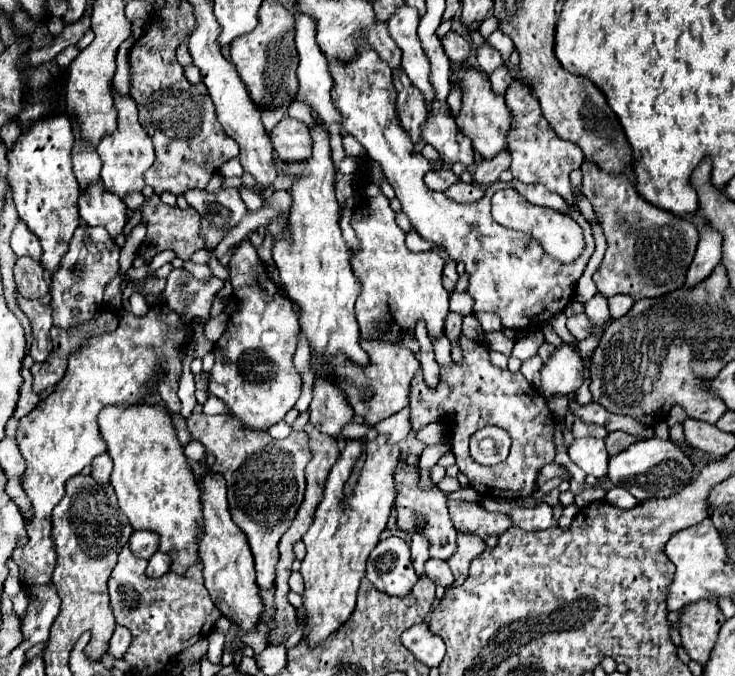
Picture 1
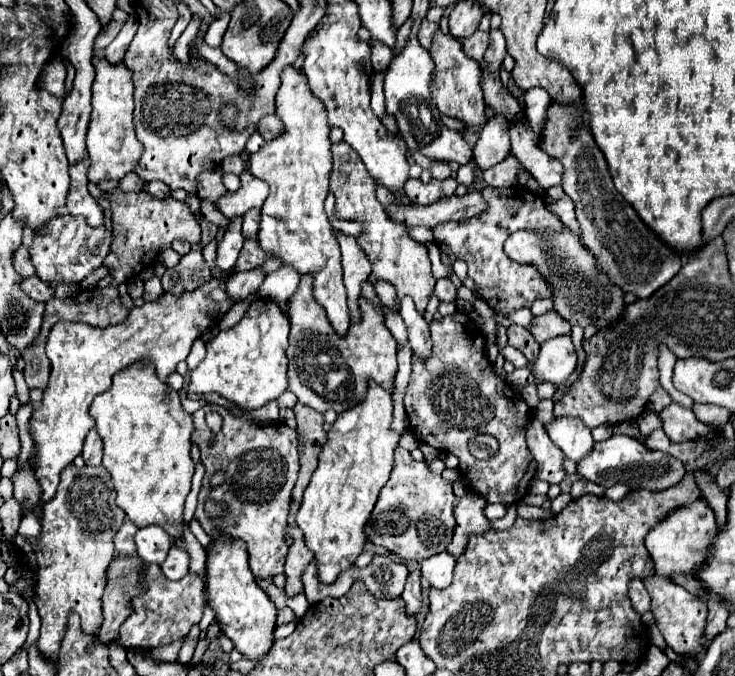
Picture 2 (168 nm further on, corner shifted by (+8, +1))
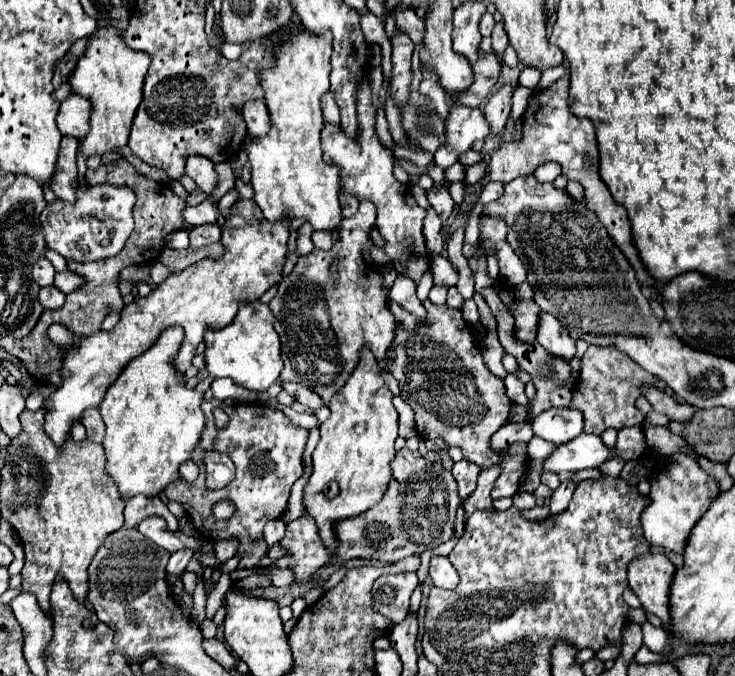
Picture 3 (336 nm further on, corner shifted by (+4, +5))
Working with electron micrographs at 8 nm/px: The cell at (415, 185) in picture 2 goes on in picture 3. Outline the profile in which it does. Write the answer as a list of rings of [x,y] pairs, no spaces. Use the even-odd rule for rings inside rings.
[[[442,187],[442,189],[432,189],[432,191],[428,191],[428,201],[430,201],[432,209],[440,215],[442,225],[444,225],[446,219],[448,219],[448,217],[452,215],[452,211],[454,211],[454,201],[452,201],[448,189]]]

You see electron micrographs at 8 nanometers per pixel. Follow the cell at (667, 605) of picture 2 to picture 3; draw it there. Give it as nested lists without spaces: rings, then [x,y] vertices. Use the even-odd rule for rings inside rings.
[[[644,553],[628,565],[630,589],[640,599],[642,607],[662,619],[668,625],[670,619],[670,583],[674,577],[674,565],[664,553]]]

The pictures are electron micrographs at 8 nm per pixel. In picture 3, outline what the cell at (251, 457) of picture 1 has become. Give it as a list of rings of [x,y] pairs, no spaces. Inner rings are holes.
[[[210,399],[210,401],[202,401],[202,411],[206,415],[206,427],[204,433],[200,435],[200,445],[196,445],[196,465],[198,465],[198,477],[196,481],[188,483],[184,479],[180,481],[172,481],[172,485],[168,485],[168,489],[164,489],[166,497],[170,501],[176,501],[184,507],[184,511],[188,513],[188,517],[192,519],[194,529],[208,541],[216,541],[216,539],[228,539],[228,537],[236,537],[240,541],[240,569],[252,569],[252,565],[256,561],[262,559],[262,555],[266,553],[266,541],[262,537],[262,527],[270,521],[270,519],[278,519],[284,511],[286,511],[286,503],[290,497],[290,489],[294,485],[294,481],[300,477],[300,471],[304,471],[302,467],[302,453],[308,441],[308,431],[294,425],[282,411],[272,409],[272,407],[264,407],[264,405],[226,405],[224,401],[218,399]],[[220,407],[230,415],[230,423],[226,429],[216,429],[214,427],[214,417],[212,417],[212,409]],[[204,451],[220,451],[226,453],[232,463],[236,465],[236,477],[218,491],[210,491],[204,485],[206,473],[204,473],[204,465],[202,465],[202,455]],[[220,501],[232,501],[236,513],[228,519],[228,521],[216,521],[212,515],[212,505],[220,503]]]

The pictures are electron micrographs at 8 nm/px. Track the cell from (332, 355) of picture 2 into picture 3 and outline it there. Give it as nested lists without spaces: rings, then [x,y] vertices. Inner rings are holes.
[[[362,201],[356,215],[340,221],[340,229],[336,229],[336,237],[332,239],[332,249],[314,249],[300,257],[290,275],[282,277],[276,295],[268,303],[276,317],[274,329],[282,341],[280,355],[284,369],[280,379],[306,385],[316,391],[326,405],[348,381],[364,343],[370,345],[378,361],[386,357],[392,343],[394,317],[386,309],[388,291],[384,275],[370,255],[370,249],[374,247],[370,239],[374,221],[376,207],[372,201]],[[332,261],[336,261],[338,279],[330,271]]]

